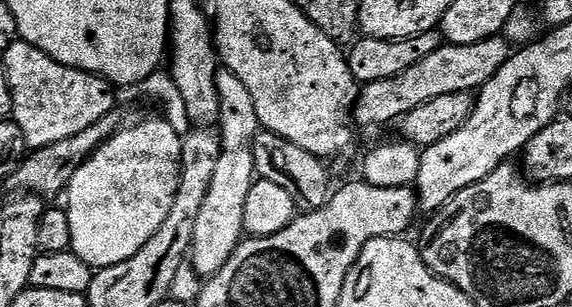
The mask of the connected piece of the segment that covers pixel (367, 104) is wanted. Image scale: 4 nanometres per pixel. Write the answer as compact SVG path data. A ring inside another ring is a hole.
M501 35L492 36L476 44L443 44L427 58L421 59L416 66L409 67L399 75L363 85L355 101L353 119L357 125L359 123L362 126L380 126L392 121L395 123L434 98L480 90L495 76L500 66L508 62L511 54L510 41Z

